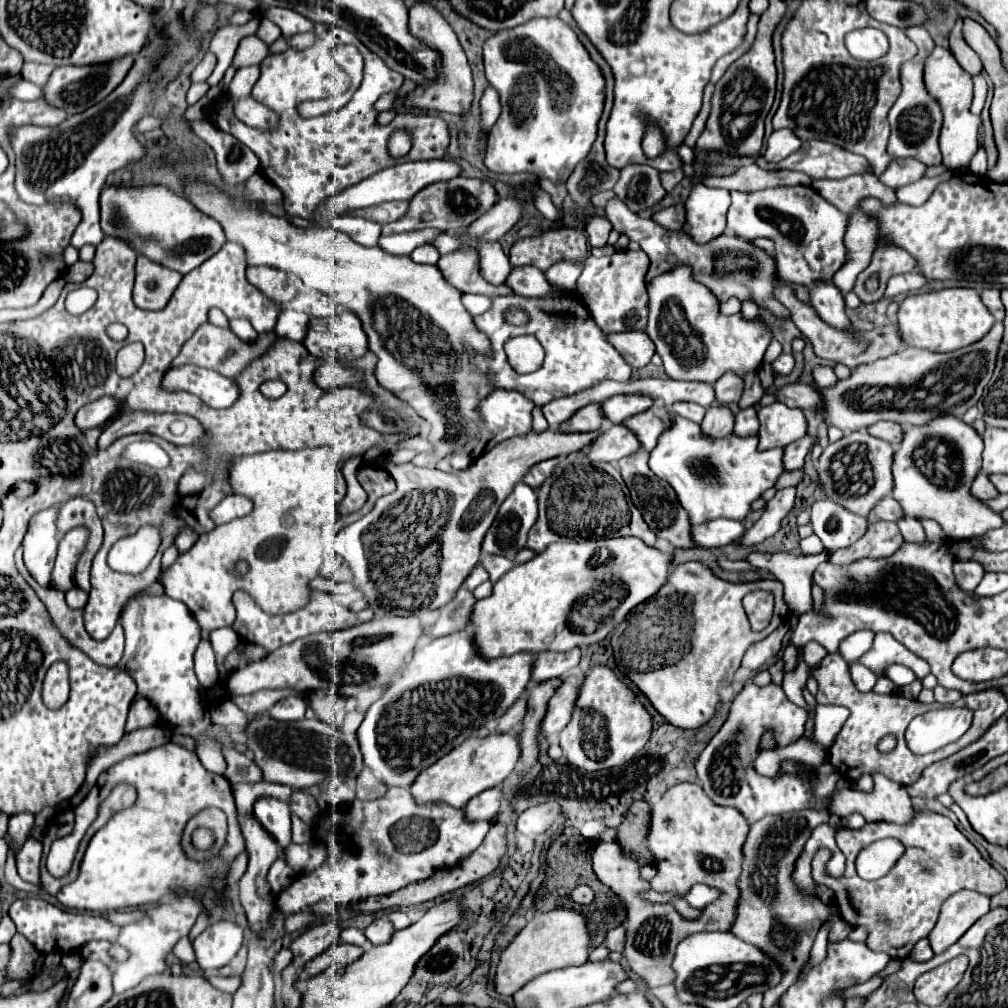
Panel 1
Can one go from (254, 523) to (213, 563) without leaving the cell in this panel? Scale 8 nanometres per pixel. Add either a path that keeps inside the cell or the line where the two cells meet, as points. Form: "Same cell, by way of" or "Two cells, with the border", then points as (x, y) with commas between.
Same cell, by way of (215, 559)

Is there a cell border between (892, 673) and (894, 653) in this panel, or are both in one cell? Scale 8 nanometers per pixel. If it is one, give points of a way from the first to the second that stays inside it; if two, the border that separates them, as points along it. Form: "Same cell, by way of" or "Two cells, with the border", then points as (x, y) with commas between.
Two cells, with the border (885, 676), (886, 671), (891, 666), (903, 665), (904, 667), (910, 668), (912, 671), (914, 671), (914, 673), (917, 675), (917, 678)

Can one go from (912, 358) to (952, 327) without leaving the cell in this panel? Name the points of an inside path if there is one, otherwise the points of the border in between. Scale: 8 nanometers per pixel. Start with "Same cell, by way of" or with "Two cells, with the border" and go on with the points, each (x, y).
Two cells, with the border (907, 346), (927, 349), (928, 351), (941, 354), (962, 350), (964, 347), (970, 346), (972, 343), (982, 339), (992, 329), (995, 322)

